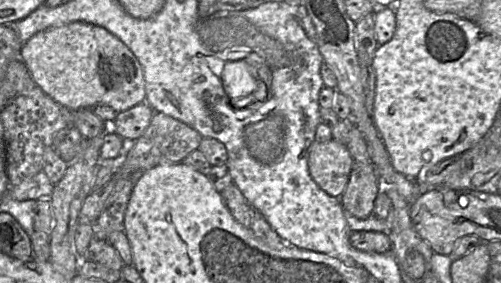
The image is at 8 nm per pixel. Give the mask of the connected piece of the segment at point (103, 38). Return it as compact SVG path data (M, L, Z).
M85 22L50 27L22 45L20 58L43 92L72 111L107 105L119 113L145 102L141 64L120 39L103 27Z

